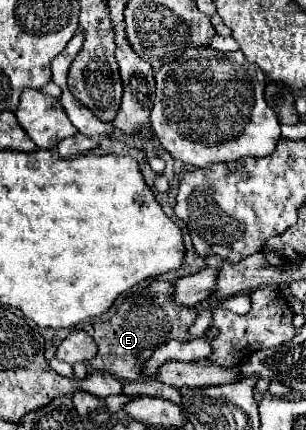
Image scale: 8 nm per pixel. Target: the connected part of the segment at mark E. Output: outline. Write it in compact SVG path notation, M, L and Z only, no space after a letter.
M149 278L125 292L115 316L99 320L93 324L93 340L99 346L97 356L89 362L95 372L111 374L117 380L137 380L139 378L139 360L147 360L153 350L167 340L187 340L187 328L195 322L197 310L177 306L171 300L173 282L161 282Z

